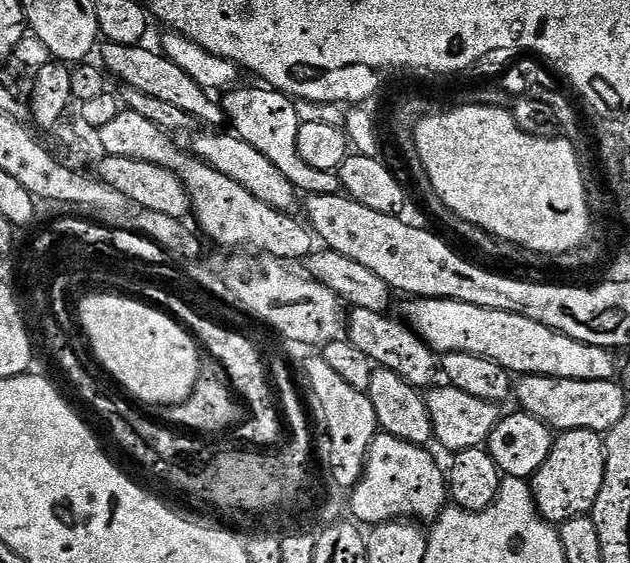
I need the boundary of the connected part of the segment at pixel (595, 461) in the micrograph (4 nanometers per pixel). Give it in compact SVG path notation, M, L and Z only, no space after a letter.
M567 430L556 435L547 460L531 479L533 503L547 522L562 524L592 511L605 479L605 439L595 430Z

